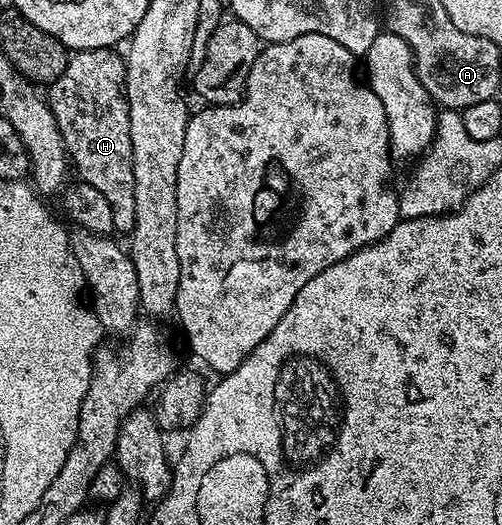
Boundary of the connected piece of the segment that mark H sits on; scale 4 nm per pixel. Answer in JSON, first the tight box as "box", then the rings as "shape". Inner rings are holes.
{"box":[47,47,135,232],"shape":[[[113,47],[74,50],[68,56],[62,75],[47,87],[47,102],[53,110],[59,133],[65,142],[65,149],[72,166],[77,167],[80,182],[91,185],[107,197],[111,205],[114,232],[132,232],[135,225],[135,173],[131,153],[131,117],[129,102],[125,96],[125,55]]]}

